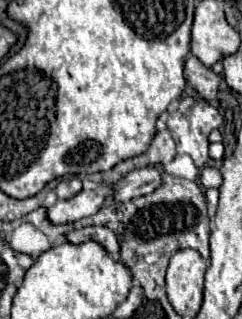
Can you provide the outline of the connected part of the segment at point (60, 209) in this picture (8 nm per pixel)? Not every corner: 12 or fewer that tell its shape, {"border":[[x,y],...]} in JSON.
{"border":[[112,185],[80,191],[48,207],[48,221],[64,225],[94,215],[112,197]]}

